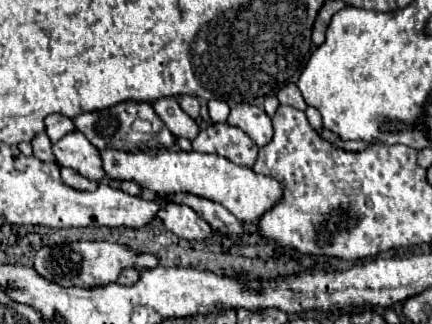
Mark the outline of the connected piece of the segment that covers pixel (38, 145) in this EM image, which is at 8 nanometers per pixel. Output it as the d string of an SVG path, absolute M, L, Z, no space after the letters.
M36 134L32 138L32 152L36 158L40 158L44 162L54 162L54 154L50 150L50 140L46 134Z

